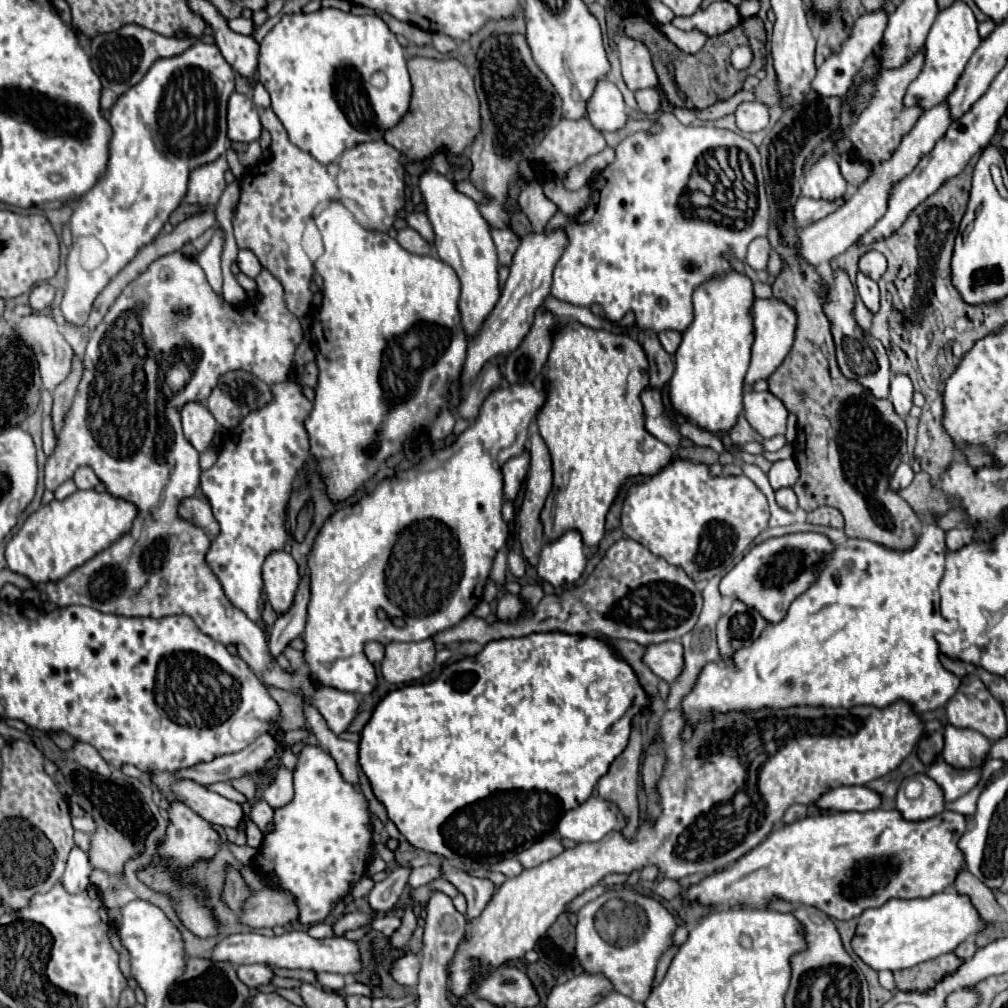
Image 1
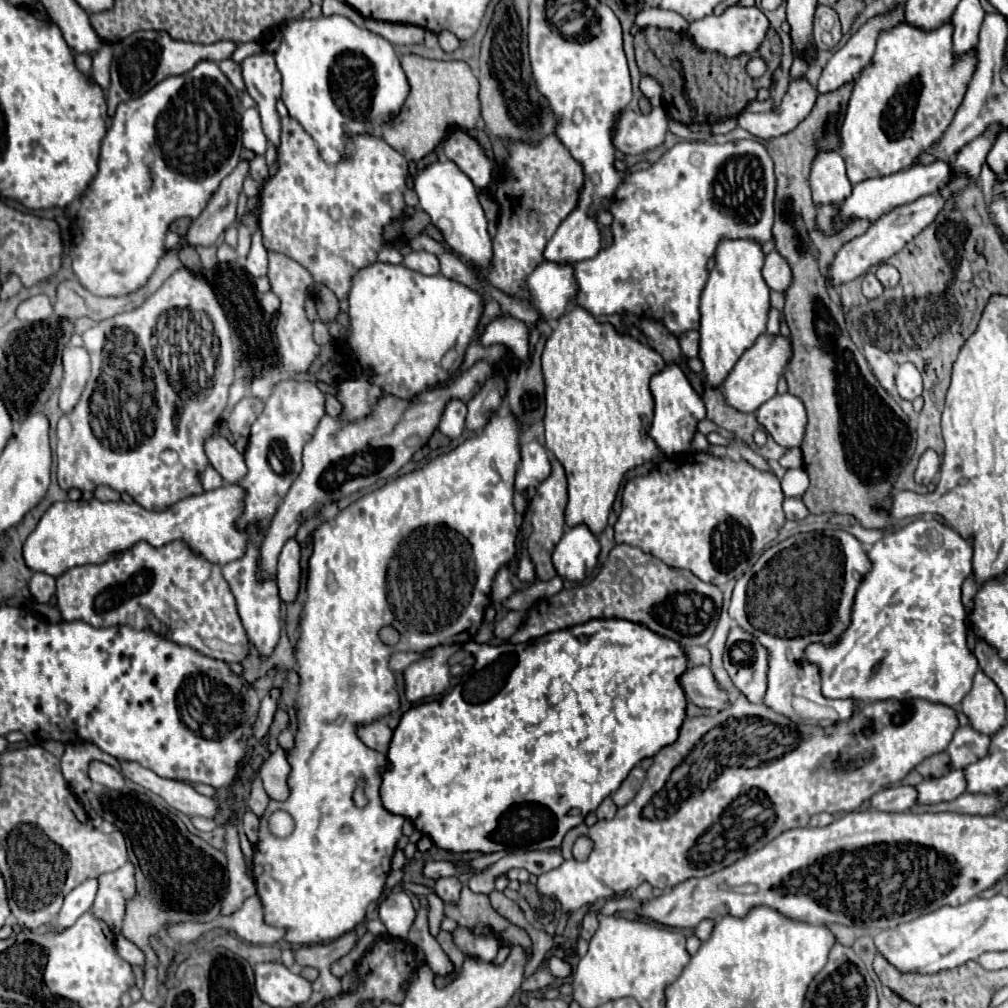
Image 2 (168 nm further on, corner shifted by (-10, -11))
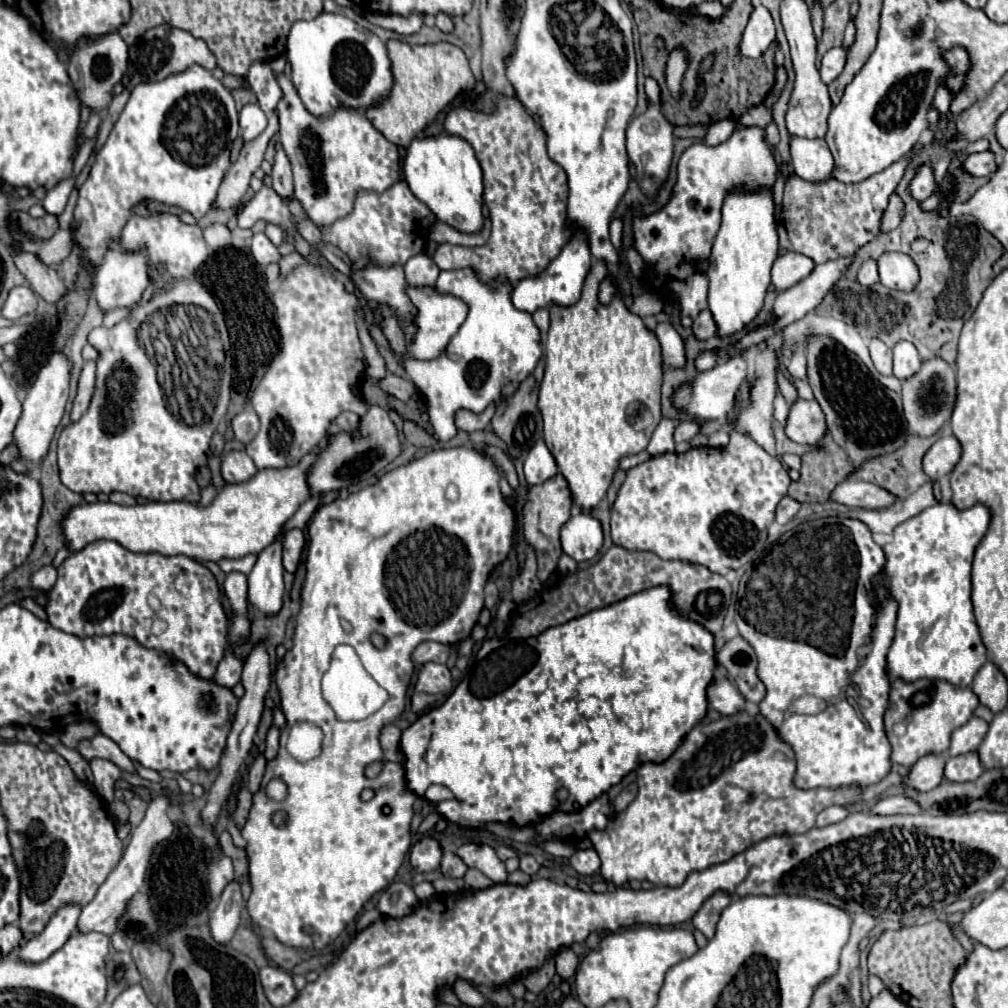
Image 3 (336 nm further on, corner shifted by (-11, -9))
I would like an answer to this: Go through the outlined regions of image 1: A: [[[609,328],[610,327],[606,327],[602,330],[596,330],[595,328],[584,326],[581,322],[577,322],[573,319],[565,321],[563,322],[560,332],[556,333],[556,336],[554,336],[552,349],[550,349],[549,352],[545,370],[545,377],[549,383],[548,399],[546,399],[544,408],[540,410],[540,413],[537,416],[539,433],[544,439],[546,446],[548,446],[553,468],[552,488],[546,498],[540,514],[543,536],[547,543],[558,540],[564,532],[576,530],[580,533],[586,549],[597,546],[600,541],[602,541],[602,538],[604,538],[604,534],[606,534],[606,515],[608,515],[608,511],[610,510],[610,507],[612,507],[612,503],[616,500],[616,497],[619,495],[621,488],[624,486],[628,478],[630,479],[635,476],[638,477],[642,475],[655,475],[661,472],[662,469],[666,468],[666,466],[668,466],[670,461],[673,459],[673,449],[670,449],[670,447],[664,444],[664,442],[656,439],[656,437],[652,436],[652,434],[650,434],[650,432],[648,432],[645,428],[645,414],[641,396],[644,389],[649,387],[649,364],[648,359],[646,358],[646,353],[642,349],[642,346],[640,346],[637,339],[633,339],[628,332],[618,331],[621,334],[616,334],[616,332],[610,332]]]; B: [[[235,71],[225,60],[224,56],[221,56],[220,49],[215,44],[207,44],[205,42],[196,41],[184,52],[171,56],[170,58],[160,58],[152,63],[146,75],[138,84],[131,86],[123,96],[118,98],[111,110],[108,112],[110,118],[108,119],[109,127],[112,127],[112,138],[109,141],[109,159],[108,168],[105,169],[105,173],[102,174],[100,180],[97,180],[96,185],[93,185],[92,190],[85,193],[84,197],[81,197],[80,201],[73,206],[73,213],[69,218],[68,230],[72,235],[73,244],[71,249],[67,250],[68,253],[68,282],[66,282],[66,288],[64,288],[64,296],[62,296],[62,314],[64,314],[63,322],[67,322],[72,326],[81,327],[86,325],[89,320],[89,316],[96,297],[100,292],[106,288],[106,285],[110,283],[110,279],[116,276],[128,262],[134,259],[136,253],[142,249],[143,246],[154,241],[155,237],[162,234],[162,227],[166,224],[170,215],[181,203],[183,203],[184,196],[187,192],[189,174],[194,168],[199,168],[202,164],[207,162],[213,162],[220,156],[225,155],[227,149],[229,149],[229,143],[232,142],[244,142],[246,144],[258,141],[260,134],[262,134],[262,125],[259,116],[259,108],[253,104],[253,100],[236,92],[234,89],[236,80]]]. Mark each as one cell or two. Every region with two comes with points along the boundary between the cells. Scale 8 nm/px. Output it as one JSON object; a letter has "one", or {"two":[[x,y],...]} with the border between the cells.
{"A":"one","B":{"two":[[235,91],[228,97],[226,105],[226,137],[229,142]]}}

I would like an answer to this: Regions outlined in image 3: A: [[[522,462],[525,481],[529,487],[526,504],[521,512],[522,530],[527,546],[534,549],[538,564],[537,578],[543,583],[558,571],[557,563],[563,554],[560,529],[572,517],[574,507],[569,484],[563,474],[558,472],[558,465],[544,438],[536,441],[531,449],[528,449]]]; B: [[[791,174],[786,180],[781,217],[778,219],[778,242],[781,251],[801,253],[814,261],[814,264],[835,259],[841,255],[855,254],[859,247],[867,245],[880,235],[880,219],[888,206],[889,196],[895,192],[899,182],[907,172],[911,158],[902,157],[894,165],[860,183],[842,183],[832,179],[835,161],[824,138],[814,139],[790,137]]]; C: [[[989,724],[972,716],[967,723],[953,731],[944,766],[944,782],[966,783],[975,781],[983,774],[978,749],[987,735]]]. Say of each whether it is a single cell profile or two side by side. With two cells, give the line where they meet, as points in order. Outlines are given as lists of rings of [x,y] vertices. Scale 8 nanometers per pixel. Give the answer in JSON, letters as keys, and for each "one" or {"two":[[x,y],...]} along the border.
{"A":{"two":[[558,472],[538,485],[531,485],[529,487]]},"B":{"two":[[791,172],[810,182],[831,179]]},"C":{"two":[[977,752],[965,752],[947,757]]}}

